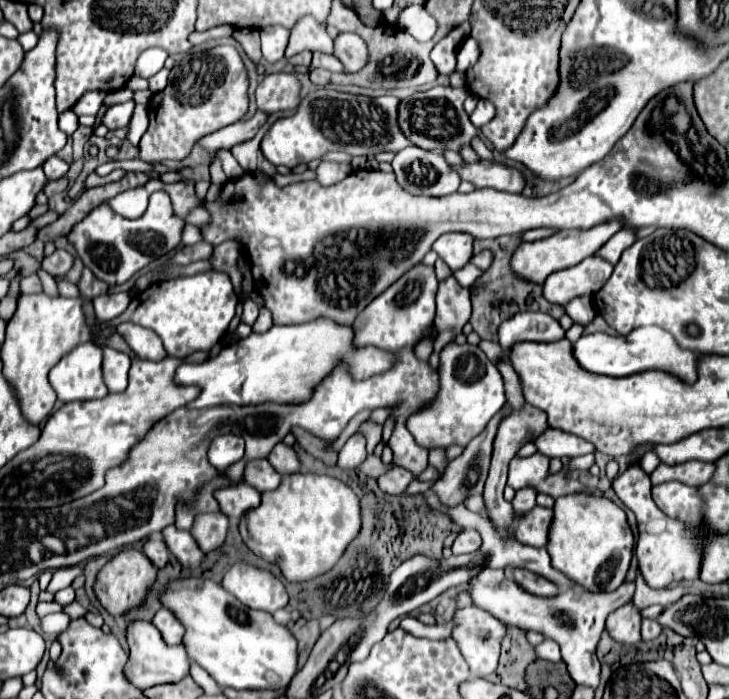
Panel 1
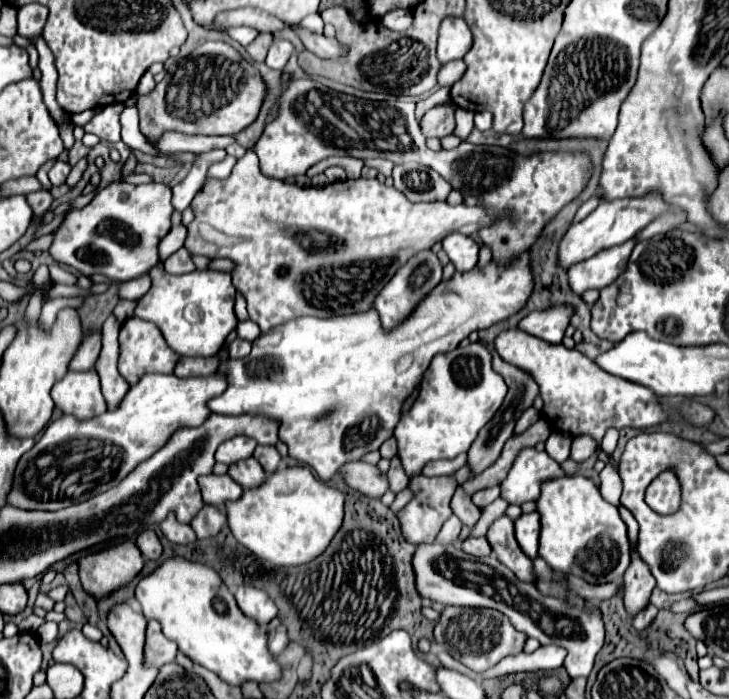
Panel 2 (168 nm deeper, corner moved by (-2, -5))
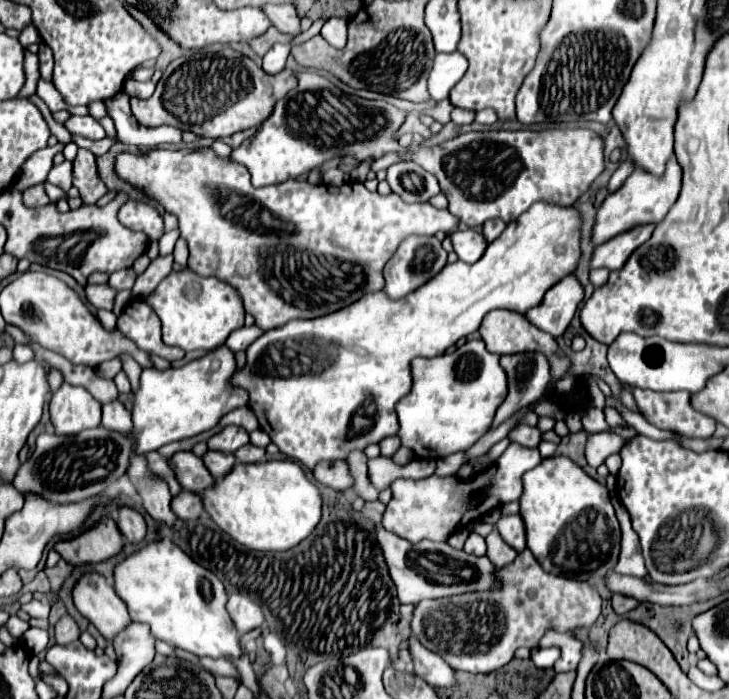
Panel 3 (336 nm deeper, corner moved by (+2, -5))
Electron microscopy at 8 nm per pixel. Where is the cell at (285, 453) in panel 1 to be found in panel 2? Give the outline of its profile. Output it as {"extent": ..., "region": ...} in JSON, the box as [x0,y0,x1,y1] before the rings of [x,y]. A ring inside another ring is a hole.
{"extent":[253,445,281,473],"region":[[[257,445],[257,449],[253,451],[253,457],[261,463],[261,467],[265,469],[265,473],[273,473],[281,461],[279,453],[275,447],[265,447],[265,445]]]}

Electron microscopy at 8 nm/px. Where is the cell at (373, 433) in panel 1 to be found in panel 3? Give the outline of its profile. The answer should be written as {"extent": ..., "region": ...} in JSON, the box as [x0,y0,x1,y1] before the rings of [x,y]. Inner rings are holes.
{"extent":[231,203,581,469],"region":[[[535,203],[515,223],[509,223],[507,229],[493,243],[487,245],[487,251],[483,253],[483,257],[477,263],[469,265],[465,261],[455,261],[451,265],[445,265],[443,271],[439,271],[439,275],[435,275],[435,279],[427,281],[423,287],[415,289],[411,295],[407,295],[407,297],[403,297],[399,301],[391,301],[383,291],[367,293],[367,295],[363,295],[363,299],[359,299],[351,307],[343,307],[343,311],[335,311],[331,315],[317,317],[317,319],[295,319],[295,321],[291,321],[291,323],[287,323],[283,327],[277,327],[275,331],[265,331],[253,345],[249,345],[249,349],[247,349],[247,361],[245,361],[245,365],[241,369],[237,369],[233,373],[231,385],[239,387],[239,389],[245,389],[249,393],[249,403],[247,405],[253,409],[253,413],[255,413],[255,417],[259,421],[259,427],[271,437],[271,441],[279,447],[279,451],[283,455],[303,463],[309,469],[315,469],[315,465],[321,463],[321,461],[347,459],[349,453],[363,451],[367,445],[379,443],[381,439],[397,433],[399,423],[397,423],[397,415],[395,415],[395,405],[413,387],[411,361],[415,357],[419,357],[419,355],[443,355],[461,337],[467,337],[469,333],[477,331],[481,327],[481,323],[483,323],[483,317],[489,311],[507,309],[507,311],[515,311],[515,313],[525,315],[531,307],[535,307],[543,299],[543,295],[545,295],[545,291],[549,287],[559,283],[563,277],[567,277],[575,269],[579,255],[581,255],[581,251],[579,251],[579,217],[577,217],[577,211],[573,207],[561,209],[561,207],[553,207],[553,205],[547,205],[547,203]]]}

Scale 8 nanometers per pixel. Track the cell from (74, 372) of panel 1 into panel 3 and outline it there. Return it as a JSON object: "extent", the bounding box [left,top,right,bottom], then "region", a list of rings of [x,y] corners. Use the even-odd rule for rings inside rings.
{"extent":[49,383,101,435],"region":[[[63,383],[49,403],[55,433],[75,435],[101,423],[101,403],[85,389]]]}

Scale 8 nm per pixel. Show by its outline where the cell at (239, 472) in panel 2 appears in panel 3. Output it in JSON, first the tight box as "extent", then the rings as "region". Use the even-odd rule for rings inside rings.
{"extent":[203,451,235,481],"region":[[[207,451],[207,455],[203,457],[209,473],[219,481],[223,479],[235,465],[235,455],[231,453],[221,453],[221,451]]]}

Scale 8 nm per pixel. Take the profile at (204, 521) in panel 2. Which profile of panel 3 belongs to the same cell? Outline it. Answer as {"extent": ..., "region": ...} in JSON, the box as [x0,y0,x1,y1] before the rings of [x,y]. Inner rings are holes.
{"extent":[171,491,203,521],"region":[[[181,491],[181,495],[173,497],[171,501],[171,509],[173,513],[183,519],[183,521],[191,521],[191,519],[199,519],[203,513],[203,499],[197,493],[187,493]]]}

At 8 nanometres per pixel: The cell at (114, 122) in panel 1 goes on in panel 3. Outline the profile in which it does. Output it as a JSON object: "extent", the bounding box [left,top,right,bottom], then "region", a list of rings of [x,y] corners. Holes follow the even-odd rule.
{"extent":[65,117,107,139],"region":[[[71,117],[65,123],[65,127],[67,127],[67,131],[83,135],[87,139],[105,139],[107,137],[103,125],[95,117]]]}

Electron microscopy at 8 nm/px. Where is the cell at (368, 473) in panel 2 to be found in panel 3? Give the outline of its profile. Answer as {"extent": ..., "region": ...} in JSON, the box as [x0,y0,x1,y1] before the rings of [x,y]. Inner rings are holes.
{"extent":[313,461,353,491],"region":[[[331,461],[331,463],[319,463],[313,469],[313,475],[319,483],[335,489],[335,491],[347,491],[351,489],[353,483],[353,475],[349,471],[349,465],[345,461]]]}

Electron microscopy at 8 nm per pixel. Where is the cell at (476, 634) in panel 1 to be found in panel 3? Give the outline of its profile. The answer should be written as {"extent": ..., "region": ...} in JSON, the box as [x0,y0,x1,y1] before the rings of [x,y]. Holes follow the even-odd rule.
{"extent":[411,549,601,673],"region":[[[529,549],[521,551],[513,563],[499,571],[503,581],[501,591],[479,591],[465,593],[457,597],[421,601],[415,607],[411,629],[427,649],[441,655],[455,671],[467,673],[491,673],[503,665],[507,665],[519,647],[535,647],[547,629],[557,631],[573,631],[579,627],[591,627],[601,615],[601,597],[599,593],[585,581],[575,581],[559,575],[545,573],[533,553]]]}

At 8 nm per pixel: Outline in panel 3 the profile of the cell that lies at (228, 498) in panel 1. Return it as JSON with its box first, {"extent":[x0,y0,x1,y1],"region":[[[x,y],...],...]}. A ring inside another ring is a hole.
{"extent":[169,451,215,495],"region":[[[187,451],[175,453],[169,463],[175,469],[175,475],[185,491],[203,495],[205,489],[215,485],[215,479],[207,471],[205,463],[199,457],[195,457],[193,453],[187,453]]]}

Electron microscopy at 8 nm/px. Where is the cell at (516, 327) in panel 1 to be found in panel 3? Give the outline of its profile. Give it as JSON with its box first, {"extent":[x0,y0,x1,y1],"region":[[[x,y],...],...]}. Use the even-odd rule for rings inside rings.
{"extent":[525,275,583,337],"region":[[[567,275],[557,285],[553,285],[543,301],[525,313],[525,317],[541,331],[551,337],[561,337],[577,313],[579,303],[583,301],[583,287],[573,275]]]}

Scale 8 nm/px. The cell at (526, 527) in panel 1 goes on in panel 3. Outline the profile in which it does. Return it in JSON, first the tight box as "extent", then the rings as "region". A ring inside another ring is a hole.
{"extent":[497,515,527,551],"region":[[[509,515],[509,517],[501,517],[497,523],[497,529],[501,533],[501,537],[515,549],[515,551],[523,551],[527,547],[527,539],[525,539],[525,523],[519,515]]]}

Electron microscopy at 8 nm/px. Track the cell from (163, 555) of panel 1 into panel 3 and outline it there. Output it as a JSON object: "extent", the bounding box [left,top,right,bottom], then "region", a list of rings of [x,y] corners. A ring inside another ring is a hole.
{"extent":[117,507,147,545],"region":[[[121,507],[119,509],[119,517],[117,517],[117,525],[119,525],[119,531],[127,537],[129,543],[133,545],[139,545],[145,535],[147,535],[147,525],[145,525],[145,519],[135,511],[135,509],[129,509],[129,507]]]}

